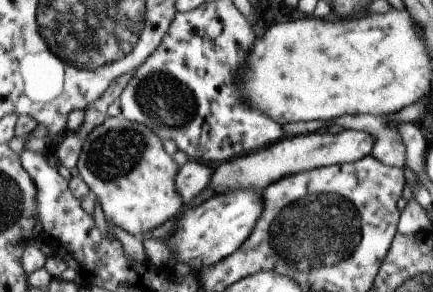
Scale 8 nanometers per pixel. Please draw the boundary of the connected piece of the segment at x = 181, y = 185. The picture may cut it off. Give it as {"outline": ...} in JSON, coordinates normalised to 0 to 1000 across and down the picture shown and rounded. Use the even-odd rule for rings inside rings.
{"outline":[[[434,548],[420,572],[411,572],[402,606],[402,647],[411,654],[420,702],[439,695],[467,647],[485,627],[485,606],[494,592],[497,565],[469,562],[450,548]]]}

